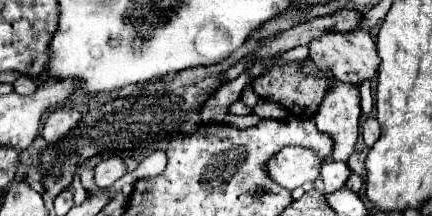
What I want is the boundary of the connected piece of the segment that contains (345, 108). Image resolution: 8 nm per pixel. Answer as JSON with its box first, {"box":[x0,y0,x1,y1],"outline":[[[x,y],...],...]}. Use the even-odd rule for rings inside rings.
{"box":[302,60,360,162],"outline":[[[304,60],[304,66],[302,66],[302,72],[310,74],[314,72],[314,76],[324,76],[324,78],[330,78],[336,86],[334,90],[326,92],[322,104],[320,104],[320,110],[316,114],[316,126],[328,134],[332,140],[334,140],[334,148],[332,148],[332,160],[338,160],[338,162],[348,162],[350,154],[354,152],[354,146],[356,146],[356,140],[358,140],[358,124],[360,124],[360,90],[352,84],[344,84],[344,82],[338,82],[334,80],[330,74],[318,70],[312,60]]]}

